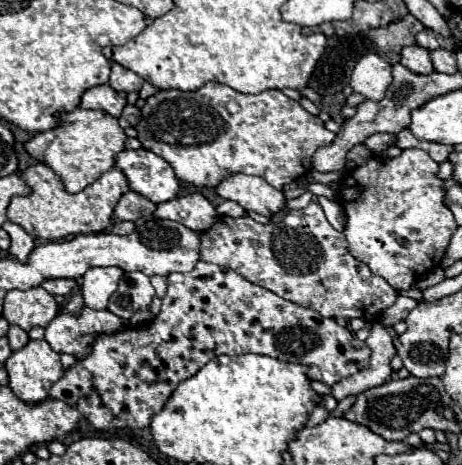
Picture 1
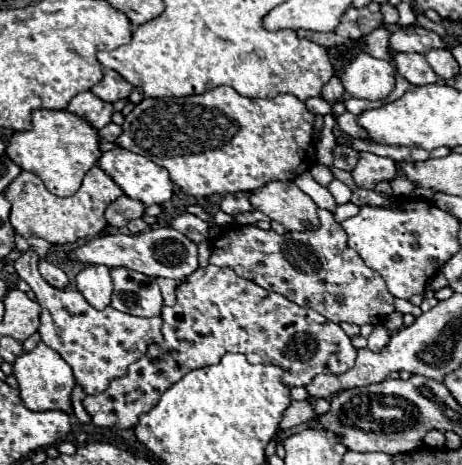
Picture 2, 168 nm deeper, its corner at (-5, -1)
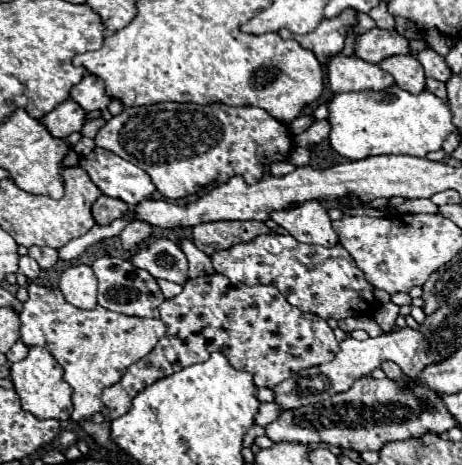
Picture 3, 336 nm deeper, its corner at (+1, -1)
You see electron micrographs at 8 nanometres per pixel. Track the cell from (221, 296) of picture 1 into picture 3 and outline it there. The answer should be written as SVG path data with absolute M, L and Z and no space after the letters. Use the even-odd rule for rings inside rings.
M221 273L189 279L177 297L161 303L159 313L163 323L169 323L167 335L147 357L131 365L119 383L103 391L103 407L111 419L125 415L131 408L133 395L141 389L152 385L159 377L181 371L181 367L205 361L217 347L235 369L253 375L255 387L275 387L299 369L329 363L339 347L339 341L325 319L299 311L275 287L235 285ZM209 337L215 339L215 345L209 345Z

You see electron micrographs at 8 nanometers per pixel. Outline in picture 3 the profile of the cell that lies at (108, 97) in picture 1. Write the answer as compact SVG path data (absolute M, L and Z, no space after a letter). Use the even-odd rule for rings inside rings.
M67 99L59 103L51 113L41 117L41 123L53 137L65 139L71 133L81 131L85 123L85 111L81 111L81 107L73 103L73 99Z

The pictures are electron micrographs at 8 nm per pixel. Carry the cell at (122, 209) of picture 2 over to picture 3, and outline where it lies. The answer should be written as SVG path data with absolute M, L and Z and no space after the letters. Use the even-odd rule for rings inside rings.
M101 195L95 203L93 203L93 219L97 225L111 225L115 219L123 217L129 207L121 201L121 199L113 199L107 195Z

